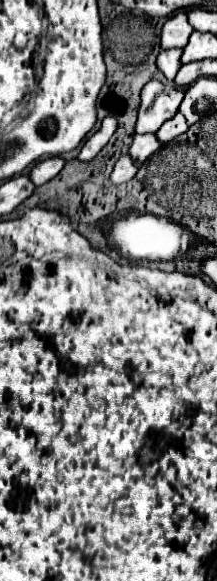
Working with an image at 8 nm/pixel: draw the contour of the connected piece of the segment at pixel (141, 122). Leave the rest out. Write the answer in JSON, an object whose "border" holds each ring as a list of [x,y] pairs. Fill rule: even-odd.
{"border":[[[160,81],[146,83],[140,93],[136,133],[156,133],[164,121],[176,115],[182,95],[184,89],[176,89],[174,85],[164,85]]]}

